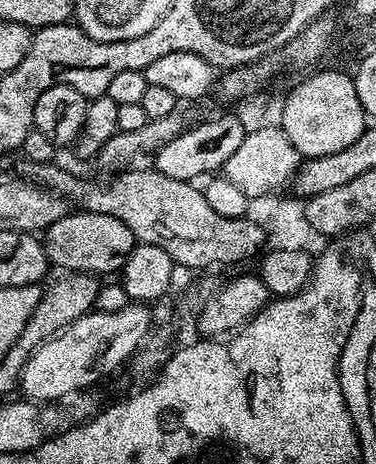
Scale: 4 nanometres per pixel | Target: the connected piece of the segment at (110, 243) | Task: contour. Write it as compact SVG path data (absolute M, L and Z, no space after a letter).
M76 210L61 217L42 236L47 251L47 262L52 268L64 267L67 273L86 273L96 277L107 277L110 271L122 272L129 253L133 253L137 242L129 225L117 221L117 217L105 217L105 213L89 213Z

